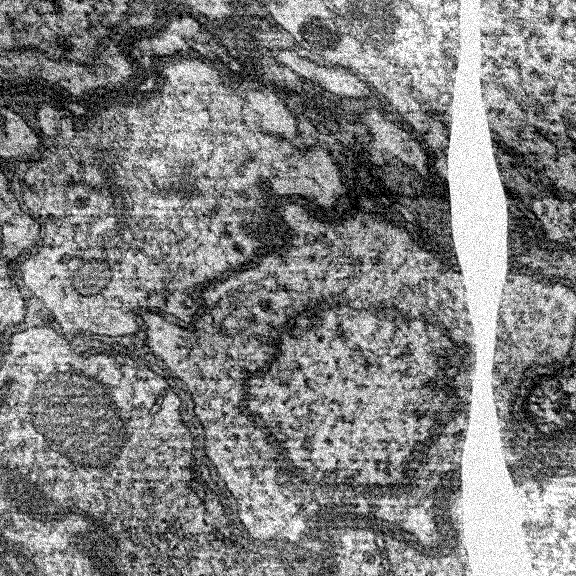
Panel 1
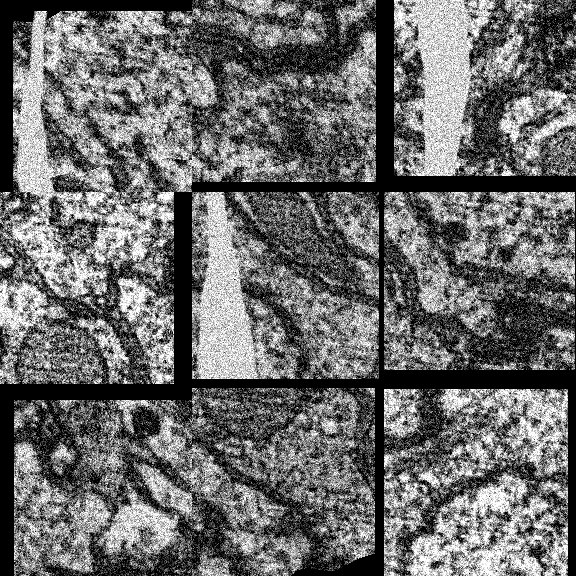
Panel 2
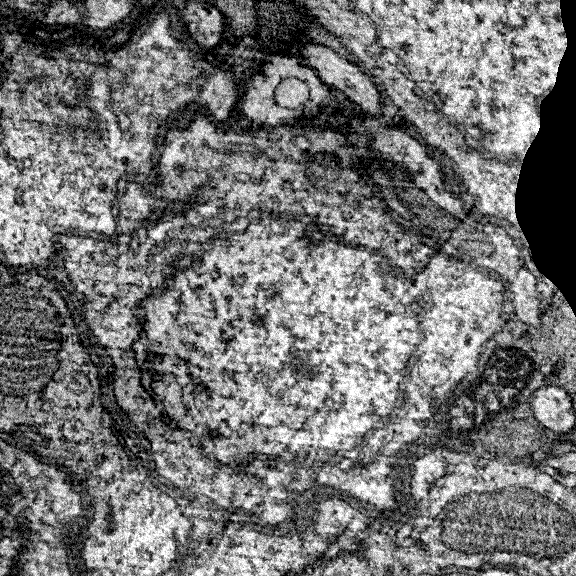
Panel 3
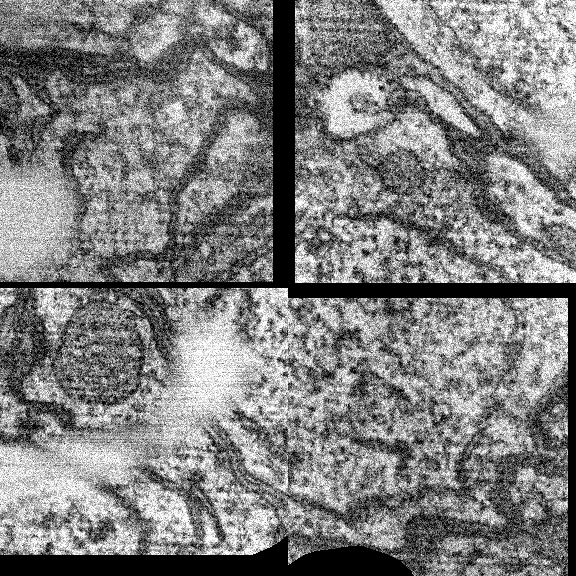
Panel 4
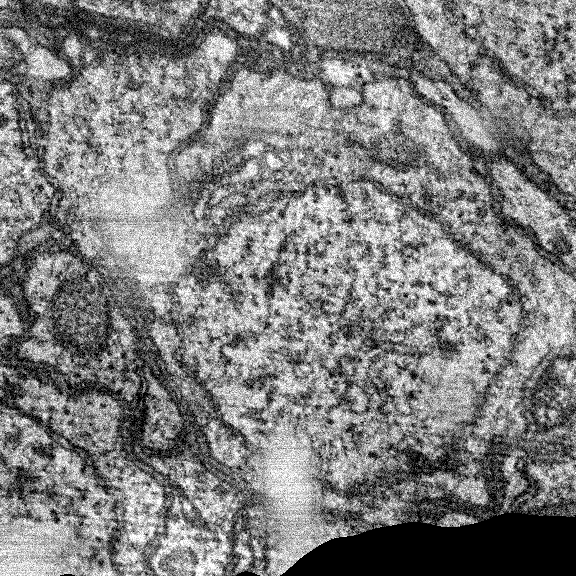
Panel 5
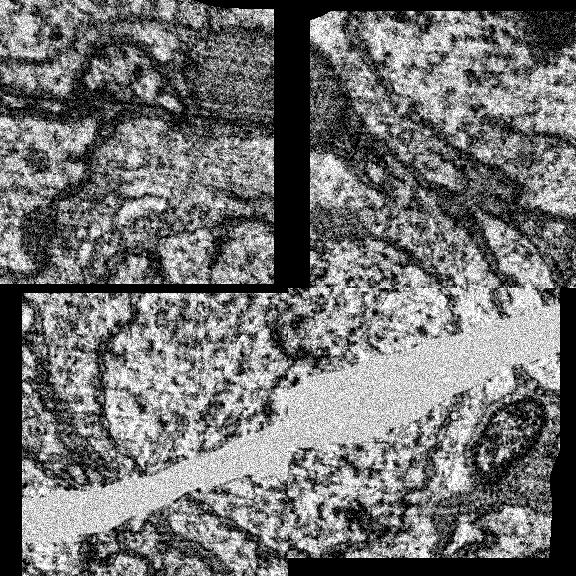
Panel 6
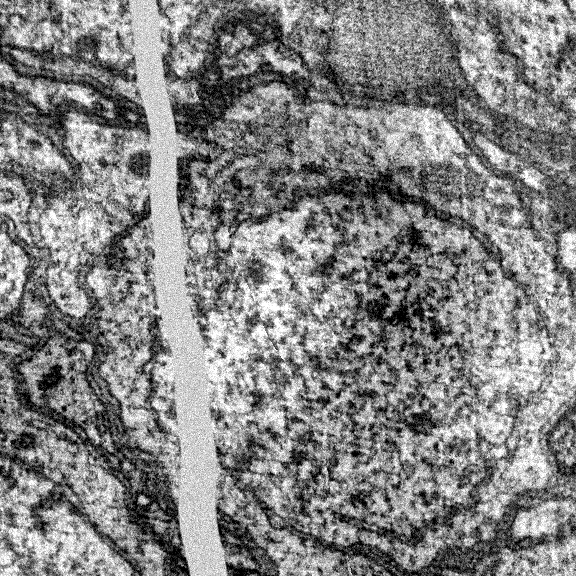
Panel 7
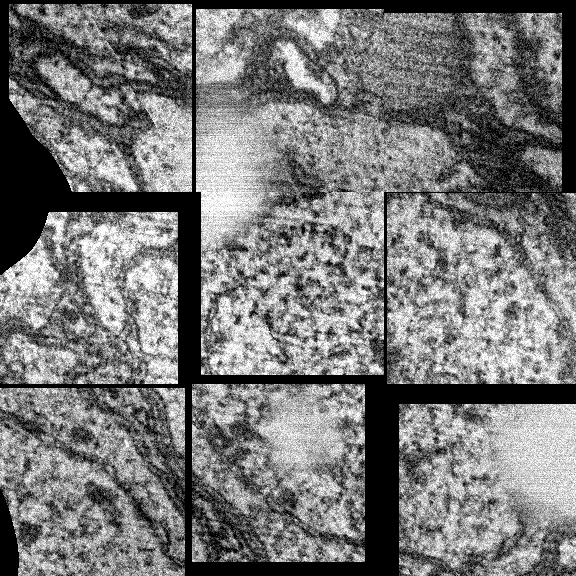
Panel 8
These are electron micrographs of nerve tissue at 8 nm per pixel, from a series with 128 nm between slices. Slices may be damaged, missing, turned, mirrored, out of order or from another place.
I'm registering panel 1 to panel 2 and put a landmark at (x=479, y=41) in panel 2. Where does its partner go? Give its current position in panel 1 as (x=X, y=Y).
(x=450, y=443)

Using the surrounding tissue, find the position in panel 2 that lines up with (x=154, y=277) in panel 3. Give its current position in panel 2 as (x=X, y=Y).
(x=402, y=514)

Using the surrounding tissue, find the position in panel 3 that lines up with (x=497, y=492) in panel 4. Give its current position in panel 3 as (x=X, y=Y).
(x=410, y=480)

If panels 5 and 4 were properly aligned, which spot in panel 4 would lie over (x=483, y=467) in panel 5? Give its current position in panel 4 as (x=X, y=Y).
(x=508, y=493)

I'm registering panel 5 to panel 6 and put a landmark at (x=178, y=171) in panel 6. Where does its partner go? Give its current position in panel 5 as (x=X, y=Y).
(x=290, y=121)

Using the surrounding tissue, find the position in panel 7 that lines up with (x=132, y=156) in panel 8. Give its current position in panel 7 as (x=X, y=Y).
(x=67, y=160)

